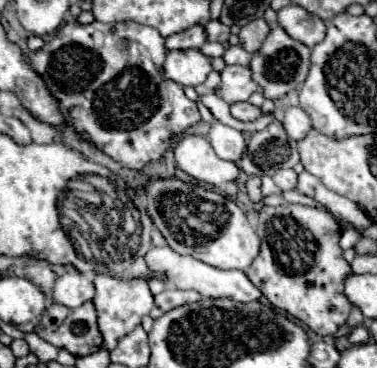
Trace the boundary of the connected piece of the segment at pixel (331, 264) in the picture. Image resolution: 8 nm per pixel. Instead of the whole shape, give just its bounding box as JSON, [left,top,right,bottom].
[246,205,352,337]

